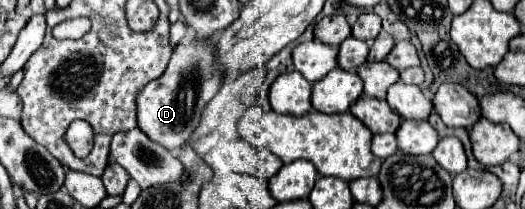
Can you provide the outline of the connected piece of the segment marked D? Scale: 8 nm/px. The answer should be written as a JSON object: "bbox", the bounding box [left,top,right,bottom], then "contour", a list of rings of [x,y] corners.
{"bbox":[137,40,221,150],"contour":[[[193,40],[189,44],[179,44],[165,74],[149,82],[141,90],[141,96],[137,96],[139,128],[145,136],[167,150],[181,148],[189,140],[191,132],[199,124],[201,110],[221,86],[221,80],[213,80],[213,76],[209,76],[209,64],[213,64],[213,56],[209,56],[209,52],[213,52],[213,46],[209,42]]]}

